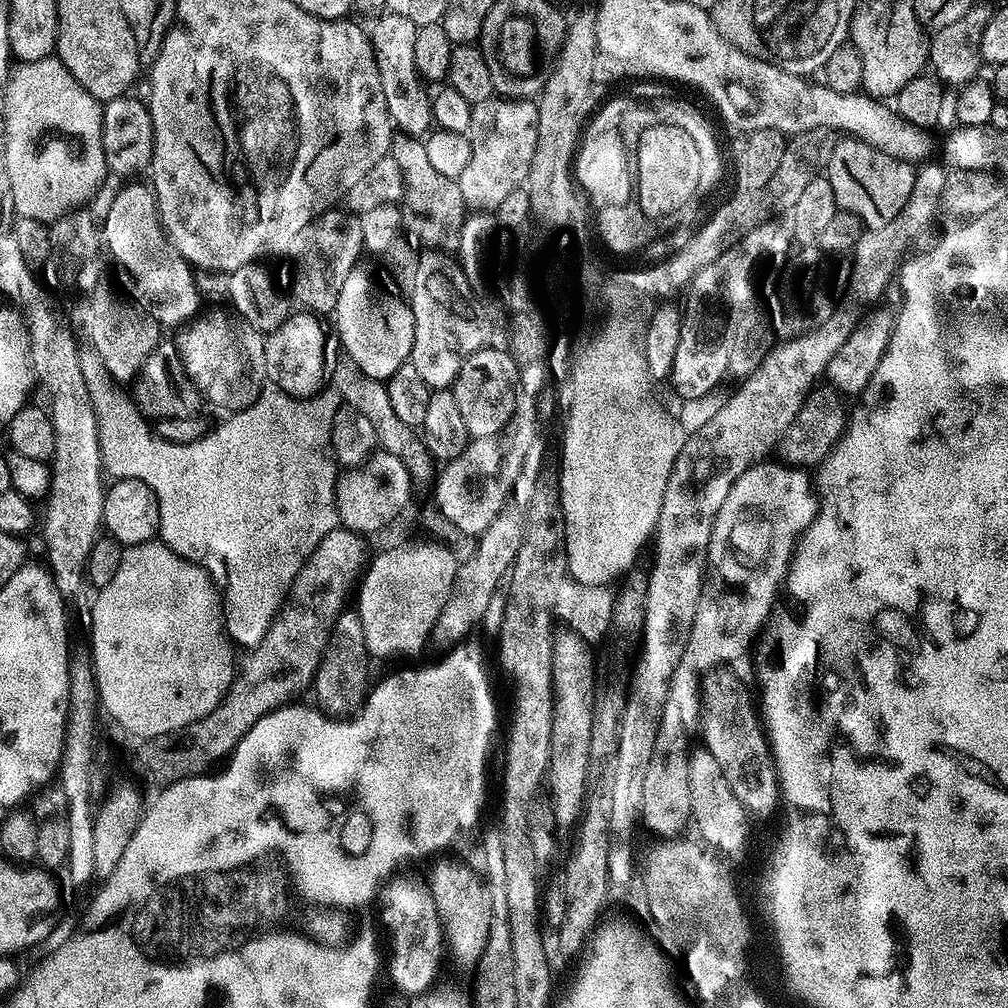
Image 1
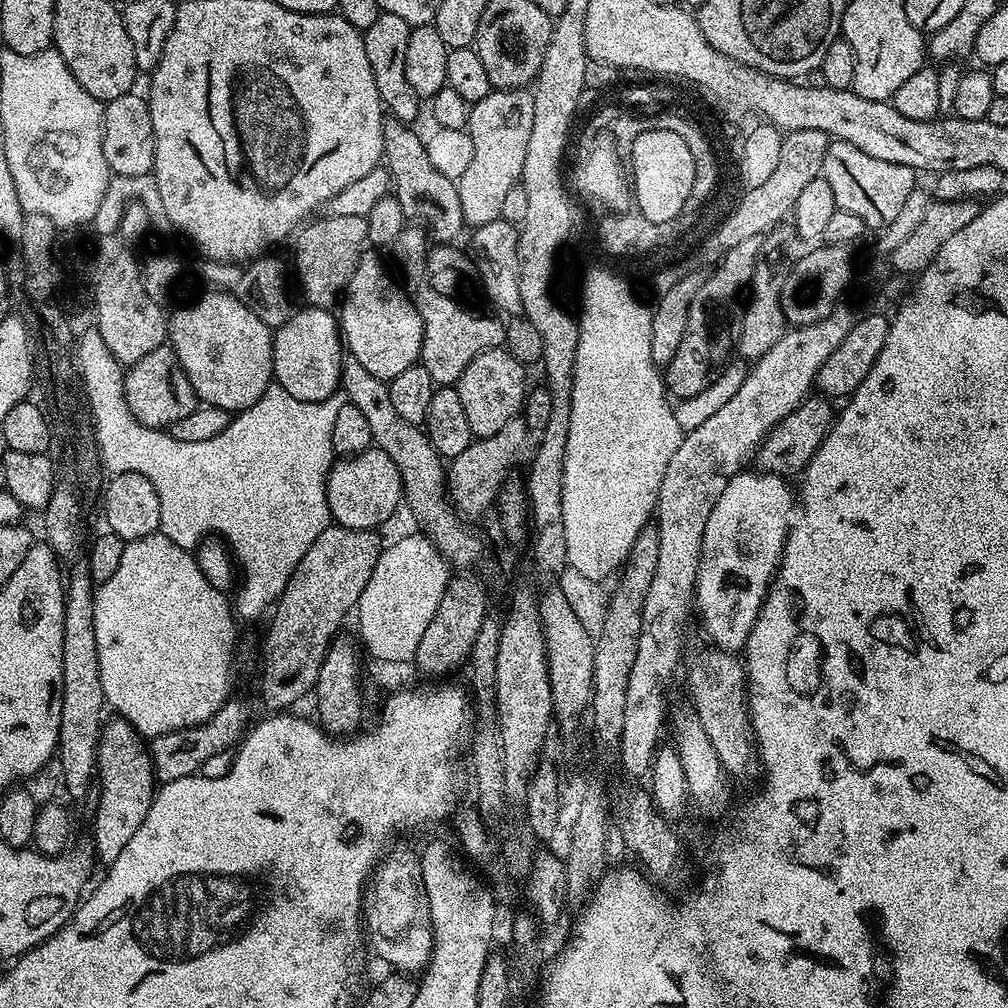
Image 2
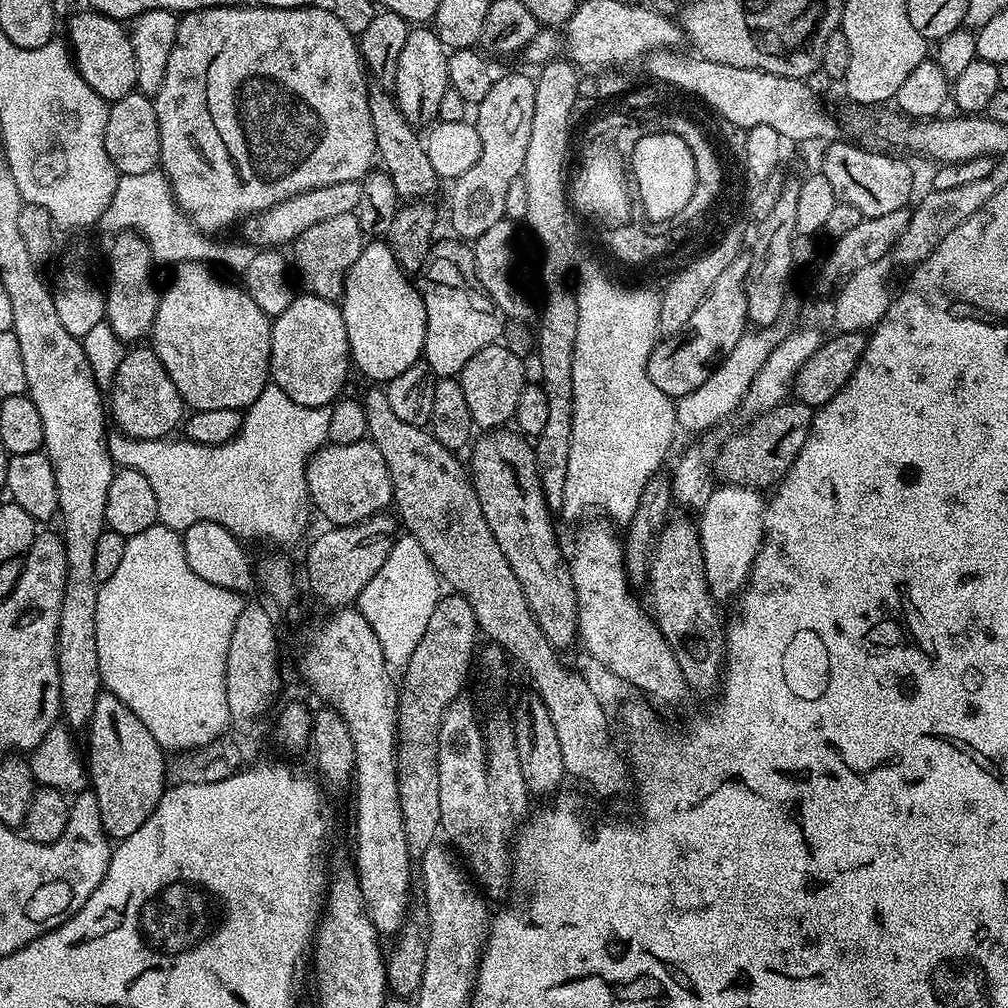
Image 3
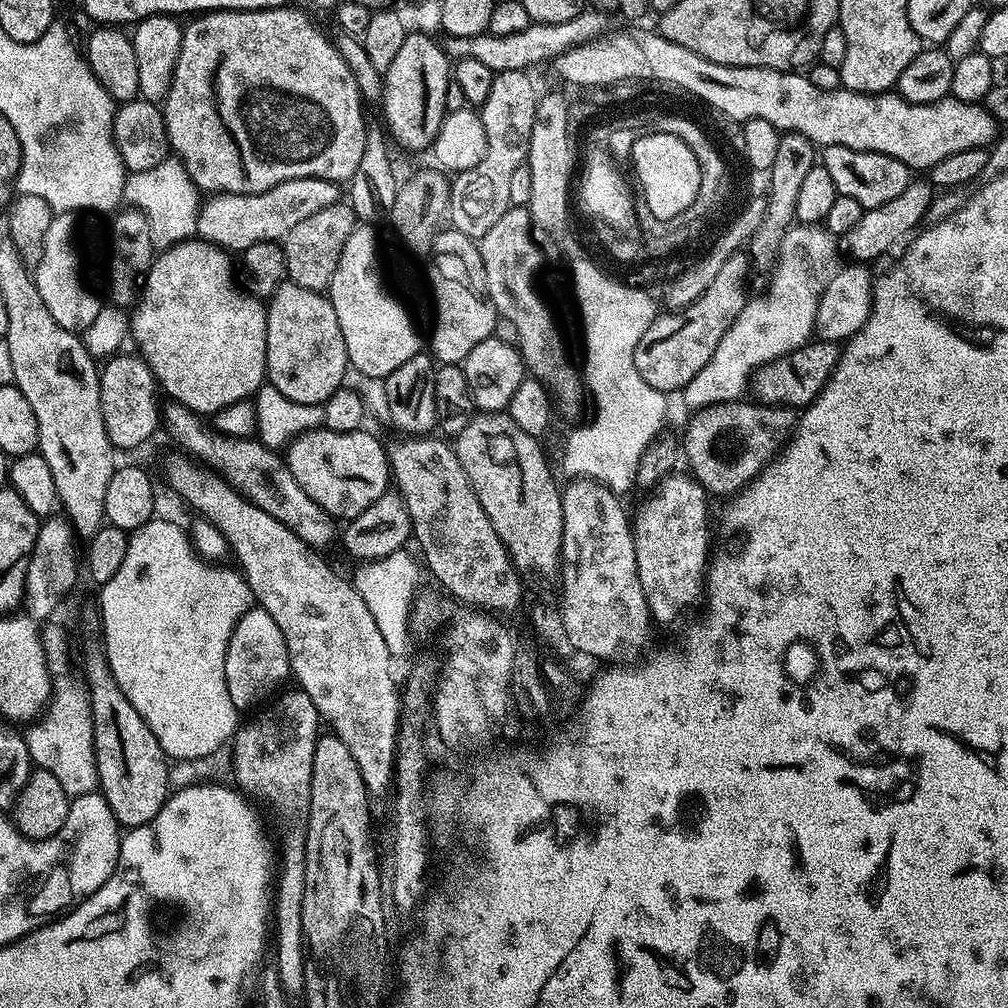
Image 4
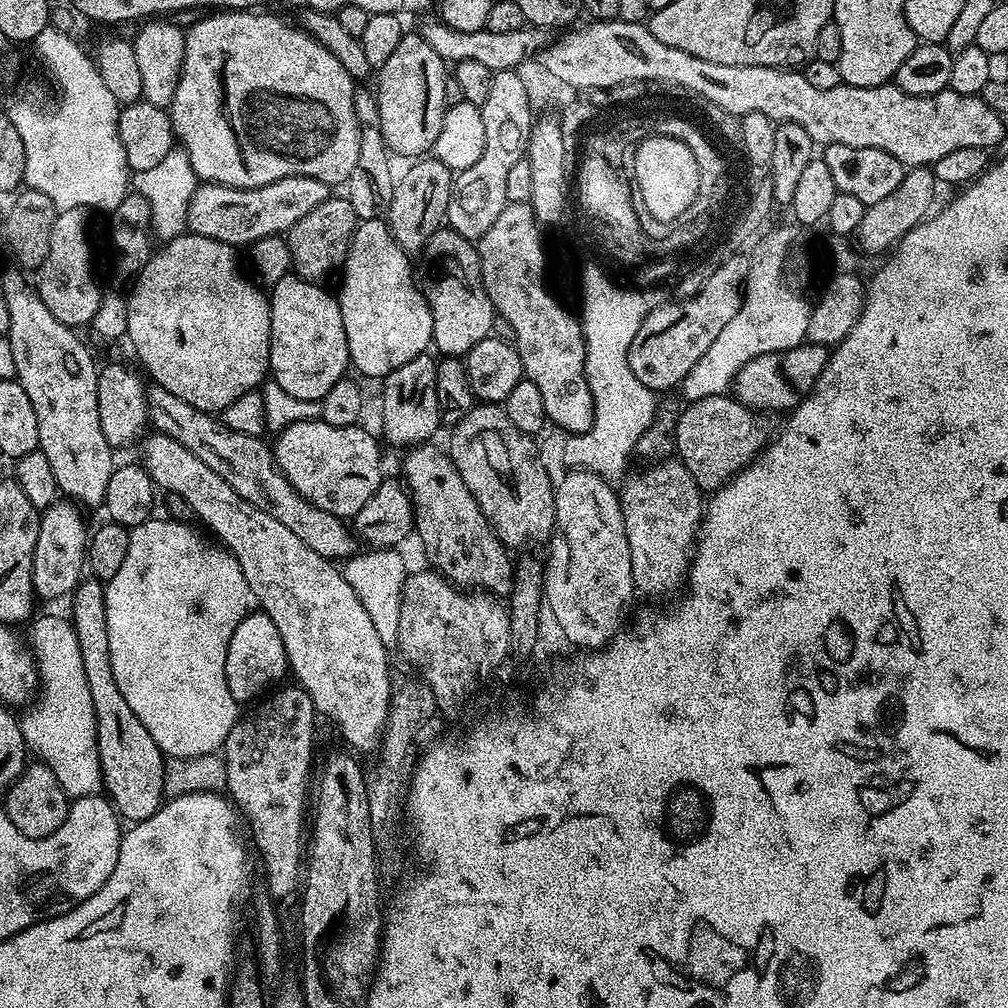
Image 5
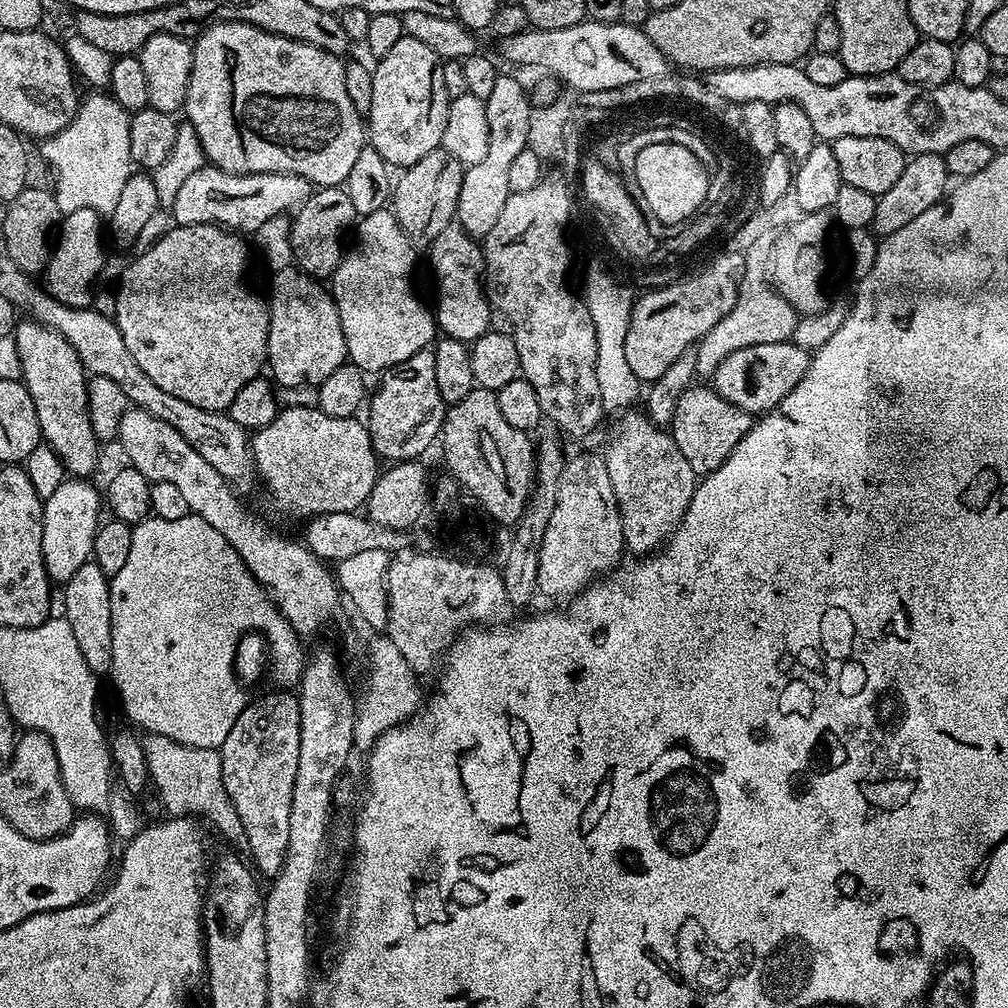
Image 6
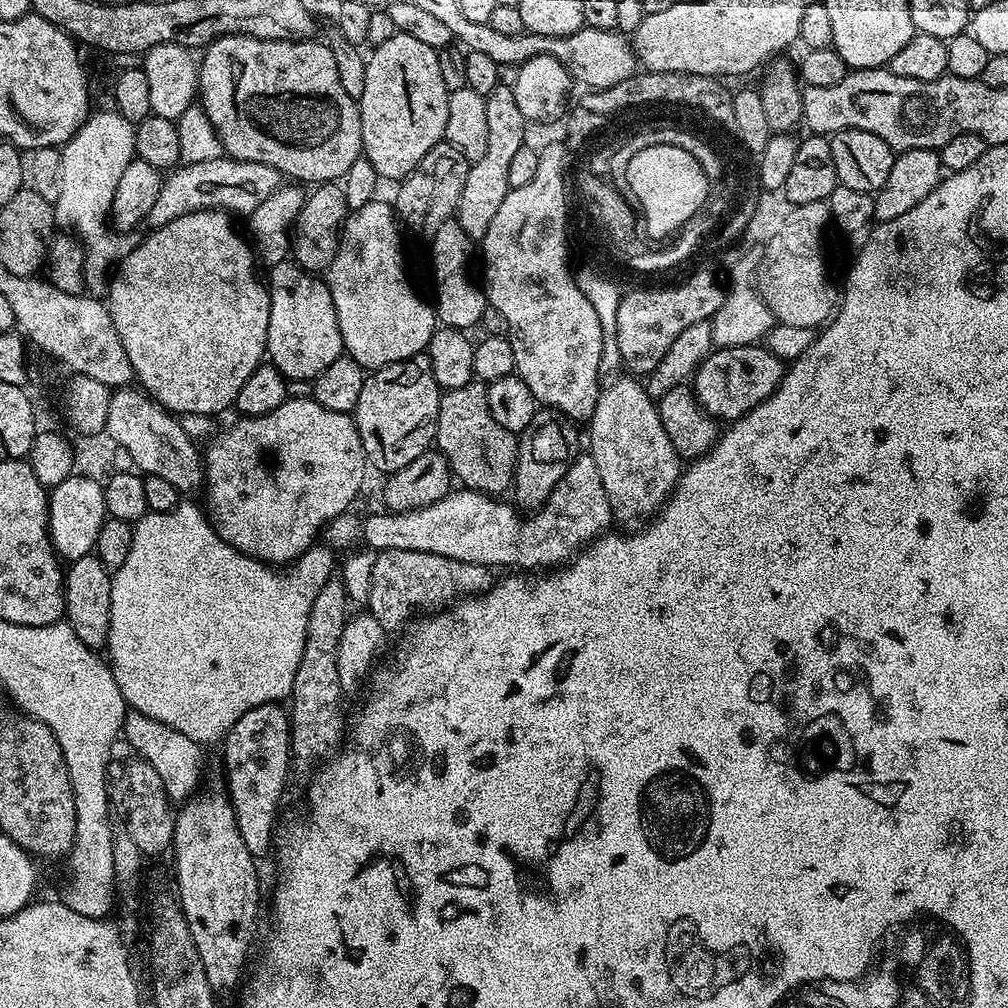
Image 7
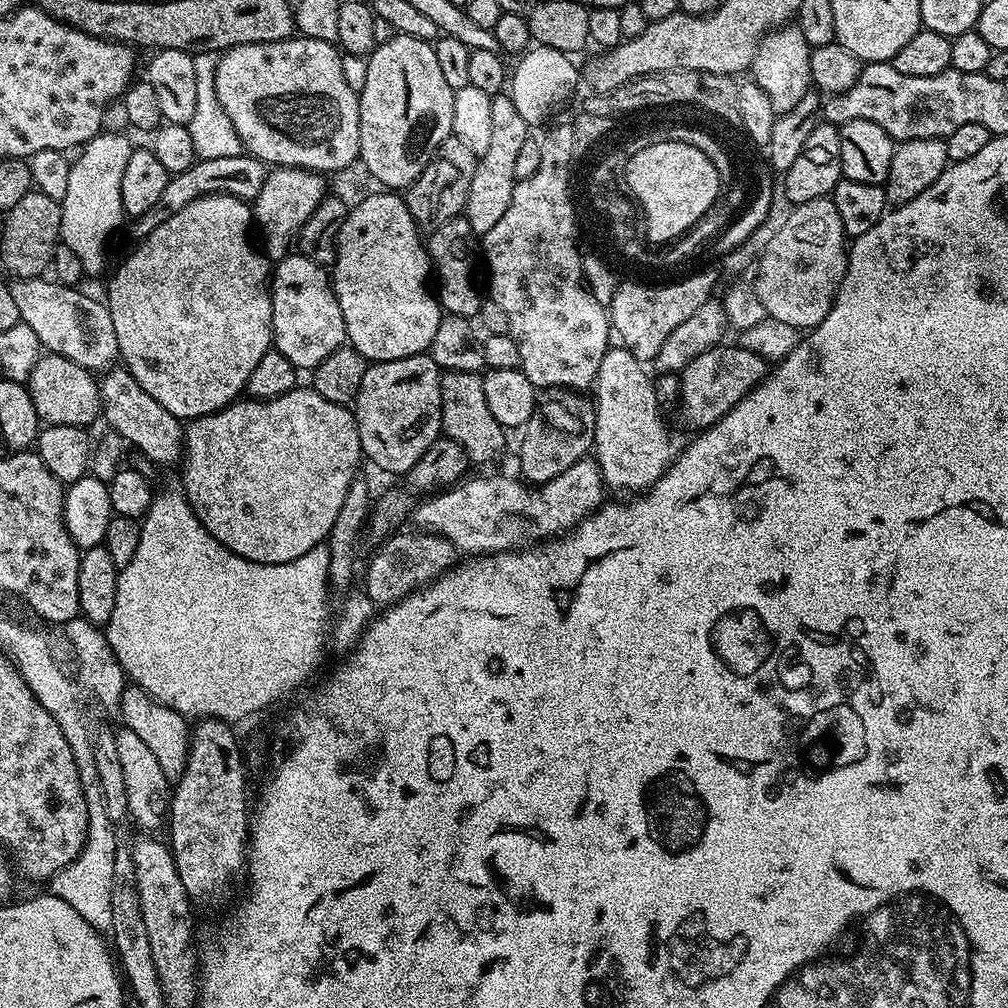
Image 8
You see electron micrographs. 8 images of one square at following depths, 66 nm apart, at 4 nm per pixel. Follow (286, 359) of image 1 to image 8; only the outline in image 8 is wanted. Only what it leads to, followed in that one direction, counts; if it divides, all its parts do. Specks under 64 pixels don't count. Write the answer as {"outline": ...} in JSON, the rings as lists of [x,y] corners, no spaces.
{"outline":[[[289,254],[275,261],[270,272],[272,297],[272,342],[275,351],[286,354],[297,370],[314,370],[334,350],[345,347],[348,335],[329,273],[311,255]]]}

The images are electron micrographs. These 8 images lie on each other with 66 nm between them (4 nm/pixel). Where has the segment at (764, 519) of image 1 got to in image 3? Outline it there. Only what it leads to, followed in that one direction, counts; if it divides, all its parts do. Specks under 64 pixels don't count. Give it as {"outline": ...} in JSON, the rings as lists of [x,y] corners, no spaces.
{"outline":[[[721,483],[699,509],[698,531],[700,549],[704,559],[704,573],[713,600],[731,601],[744,591],[748,576],[766,539],[766,500],[757,489],[744,488],[741,484]]]}

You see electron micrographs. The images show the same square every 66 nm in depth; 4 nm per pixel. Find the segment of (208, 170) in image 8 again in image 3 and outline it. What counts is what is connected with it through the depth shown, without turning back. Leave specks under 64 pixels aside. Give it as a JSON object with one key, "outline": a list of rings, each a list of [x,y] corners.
{"outline":[[[359,180],[338,182],[334,186],[322,186],[321,188],[310,190],[309,192],[301,192],[298,196],[286,198],[281,204],[276,204],[274,207],[266,209],[265,212],[257,212],[255,216],[247,217],[242,224],[242,227],[244,227],[243,239],[247,241],[247,243],[257,246],[291,245],[292,241],[296,239],[296,236],[302,234],[302,230],[310,230],[310,226],[314,226],[314,222],[326,222],[326,218],[335,218],[337,214],[356,212],[363,198],[361,185],[361,181]]]}

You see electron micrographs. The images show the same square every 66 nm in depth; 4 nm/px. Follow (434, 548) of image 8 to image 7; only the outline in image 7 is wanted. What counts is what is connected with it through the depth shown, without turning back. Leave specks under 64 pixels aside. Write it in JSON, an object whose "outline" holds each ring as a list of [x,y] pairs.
{"outline":[[[385,548],[376,557],[366,606],[370,615],[383,626],[385,633],[392,634],[421,614],[443,609],[461,598],[487,592],[494,583],[492,572],[489,565],[458,562],[442,554]]]}

